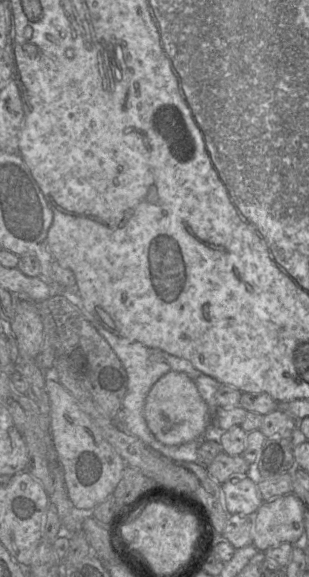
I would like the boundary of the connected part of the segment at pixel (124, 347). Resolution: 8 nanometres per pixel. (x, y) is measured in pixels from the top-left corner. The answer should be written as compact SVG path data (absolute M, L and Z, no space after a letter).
M94 324L94 327L100 333L100 335L109 343L115 354L120 359L127 373L127 390L122 402L122 409L125 411L126 415L126 431L134 436L137 436L152 449L158 451L160 454L166 456L167 458L177 461L199 462L198 449L205 439L197 438L191 442L174 446L164 445L163 443L159 442L149 430L145 421L145 401L152 386L164 374L169 371L179 371L185 373L196 384L197 389L201 397L208 405L210 414L213 418L216 411L218 410L217 391L222 384L219 383L216 379L196 369L190 361L184 358L177 357L164 350L150 347L133 340L118 337L117 335L110 333L98 324Z

